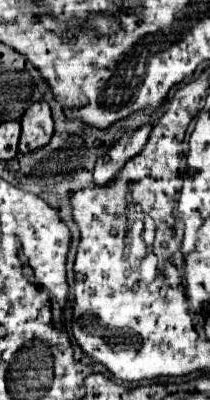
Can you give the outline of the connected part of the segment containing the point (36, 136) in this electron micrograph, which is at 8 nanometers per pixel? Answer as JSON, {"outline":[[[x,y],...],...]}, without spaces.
{"outline":[[[33,103],[25,115],[21,117],[21,141],[19,141],[19,151],[35,151],[43,145],[49,143],[53,135],[53,119],[51,119],[51,109],[47,103]]]}

